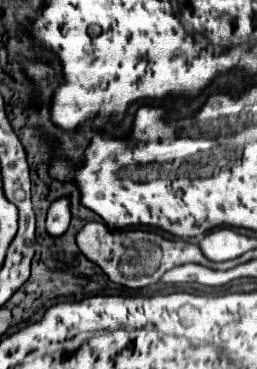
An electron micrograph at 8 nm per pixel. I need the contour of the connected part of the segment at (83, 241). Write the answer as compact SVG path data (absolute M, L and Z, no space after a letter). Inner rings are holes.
M88 222L78 234L76 234L76 242L78 248L82 250L82 254L86 258L90 258L94 264L98 264L106 276L122 286L128 288L144 288L150 286L154 282L158 282L164 272L168 272L170 268L178 266L178 264L186 264L186 262L196 262L196 264L204 264L208 268L218 268L218 270L226 270L226 268L234 268L236 262L232 260L232 264L226 262L212 262L208 260L200 246L192 240L182 240L182 238L164 238L162 234L154 232L154 230L116 230L116 228L106 228L104 222Z

